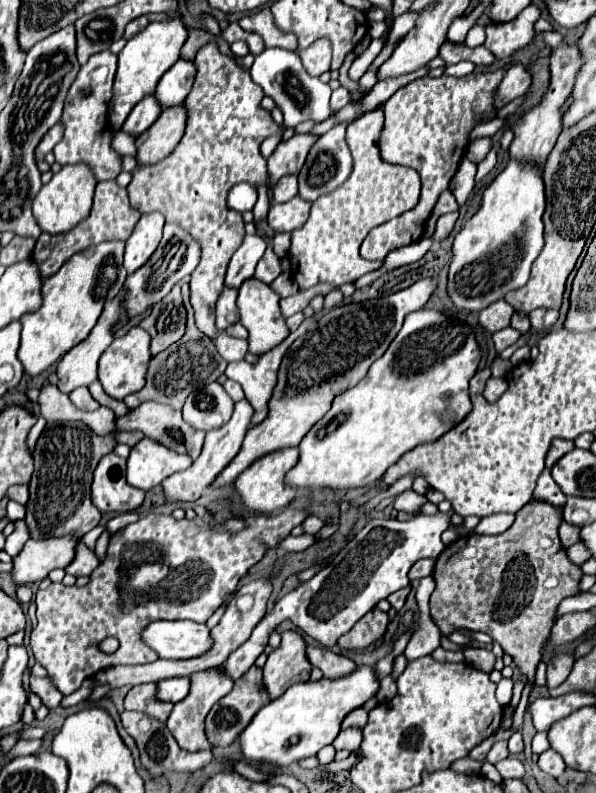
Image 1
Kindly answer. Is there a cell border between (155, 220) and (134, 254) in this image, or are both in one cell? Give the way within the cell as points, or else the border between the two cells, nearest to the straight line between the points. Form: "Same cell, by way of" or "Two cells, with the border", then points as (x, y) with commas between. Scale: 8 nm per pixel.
Same cell, by way of (142, 236)

